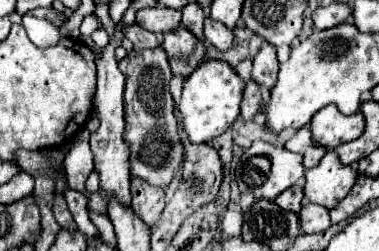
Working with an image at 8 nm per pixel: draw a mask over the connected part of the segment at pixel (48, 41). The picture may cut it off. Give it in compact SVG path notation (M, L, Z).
M23 16L23 26L27 30L29 40L39 46L39 48L51 48L59 42L59 30L47 22L45 18L33 18L33 16Z

